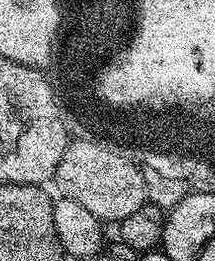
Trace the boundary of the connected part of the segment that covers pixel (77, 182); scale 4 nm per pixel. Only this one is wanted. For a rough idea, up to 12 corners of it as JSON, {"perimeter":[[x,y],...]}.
{"perimeter":[[71,141],[54,186],[101,223],[145,204],[142,172]]}

